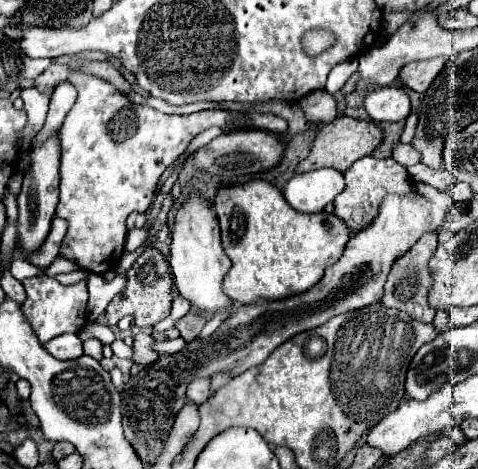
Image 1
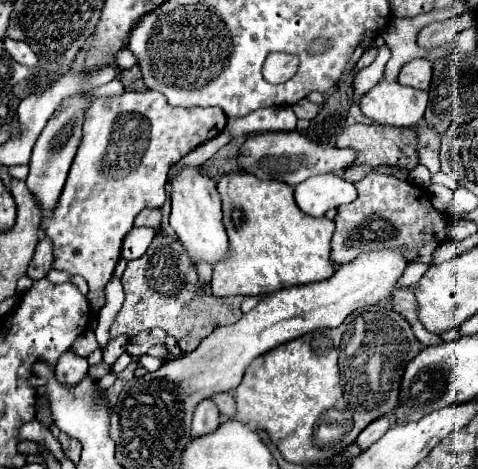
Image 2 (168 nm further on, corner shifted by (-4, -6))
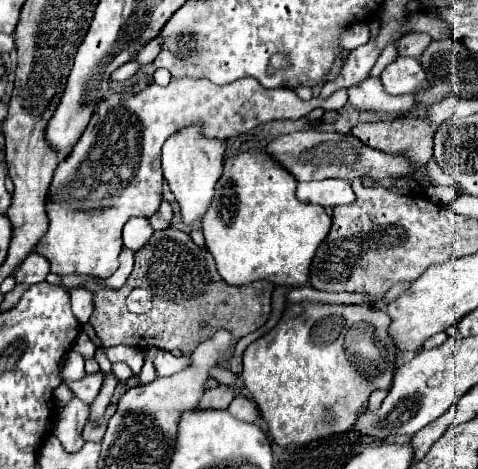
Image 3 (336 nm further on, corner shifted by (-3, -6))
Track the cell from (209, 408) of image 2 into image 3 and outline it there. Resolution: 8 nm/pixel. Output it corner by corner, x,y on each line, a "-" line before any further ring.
217,385
215,389
207,389
199,401
199,409
227,409
235,399
235,393
227,385

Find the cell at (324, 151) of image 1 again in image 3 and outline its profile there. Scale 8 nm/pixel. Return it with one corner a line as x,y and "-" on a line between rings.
407,115
393,121
363,123
353,127
351,133
373,149
407,155
417,165
425,165
433,157
433,131
421,117

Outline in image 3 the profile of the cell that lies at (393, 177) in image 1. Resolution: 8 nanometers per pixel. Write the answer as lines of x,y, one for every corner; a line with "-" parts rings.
353,179
351,185
357,201
333,209
331,231
319,245
309,269
309,285
313,289
329,293
363,293
369,297
369,303
375,303
381,301
395,283
413,283
427,265
451,259
451,225
445,207
433,205
423,197
397,195
383,187
367,189
361,185
361,179

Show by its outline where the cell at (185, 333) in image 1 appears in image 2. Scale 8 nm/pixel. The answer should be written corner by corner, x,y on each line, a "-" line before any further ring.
162,233
154,237
154,241
142,257
128,261
128,267
122,275
122,285
126,299
116,321
110,327
110,337
118,337
122,333
134,337
144,329
162,327
168,335
176,337
182,353
188,353
194,351
200,345
200,341
216,327
234,323
242,315
242,297
216,299
214,295
210,295
210,289
198,293
200,287
196,269
188,263
184,249
180,249
180,241

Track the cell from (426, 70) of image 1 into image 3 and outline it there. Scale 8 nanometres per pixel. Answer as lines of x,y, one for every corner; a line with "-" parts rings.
397,57
393,63
389,63
383,73
379,75
385,93
389,95
403,95
411,91
421,91
421,85
425,81
425,71
417,59
411,57

